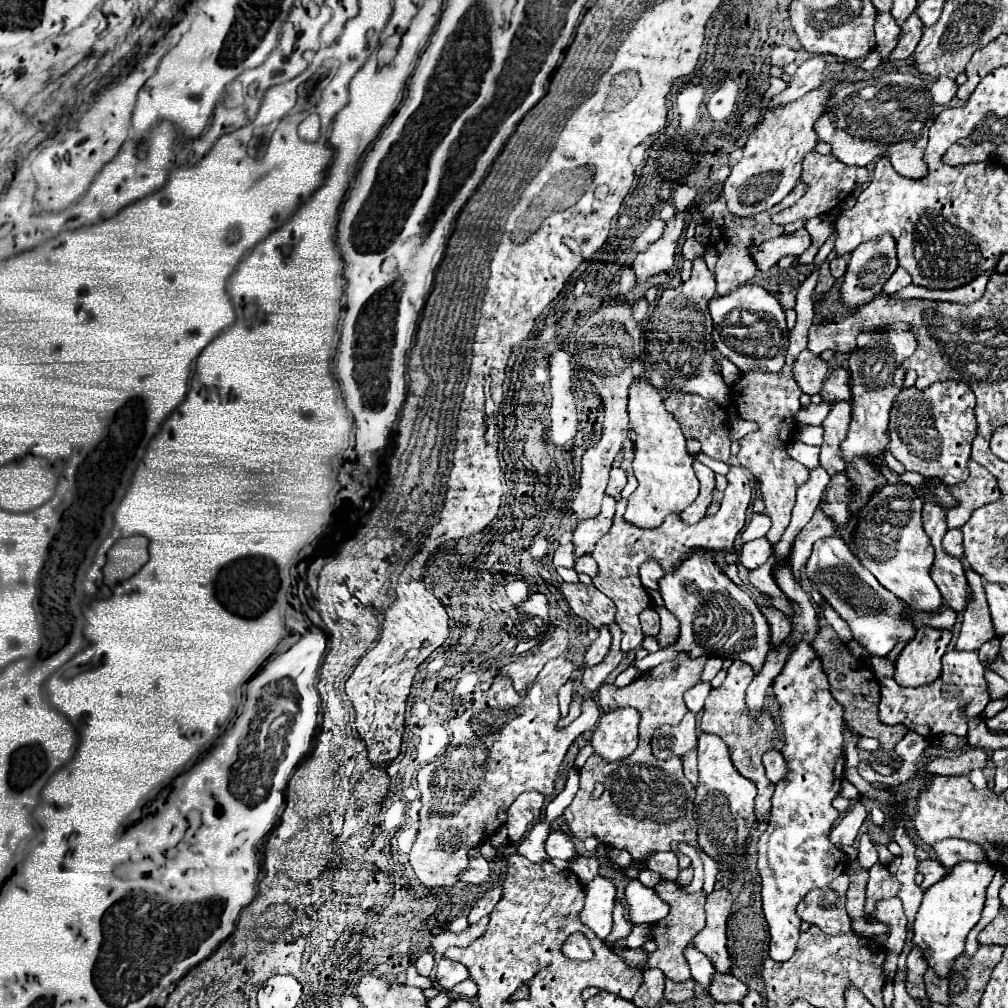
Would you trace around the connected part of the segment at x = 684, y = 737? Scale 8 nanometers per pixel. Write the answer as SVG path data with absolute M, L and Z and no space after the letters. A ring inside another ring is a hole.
M687 712L681 724L677 726L659 726L651 738L653 754L661 760L671 756L683 756L687 750L697 748L697 734L695 734L695 714Z

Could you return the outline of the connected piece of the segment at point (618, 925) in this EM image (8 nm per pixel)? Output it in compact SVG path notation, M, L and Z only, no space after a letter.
M617 904L617 906L615 906L615 914L613 914L613 930L611 930L611 934L607 936L607 940L605 940L607 946L617 944L619 940L625 940L625 938L631 934L633 924L629 924L629 922L625 920L623 912L625 912L625 908L623 908L621 904Z

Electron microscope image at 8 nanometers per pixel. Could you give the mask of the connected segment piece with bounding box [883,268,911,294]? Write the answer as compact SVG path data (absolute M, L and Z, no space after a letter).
M897 268L895 274L891 276L891 280L887 280L887 284L883 286L883 292L887 294L895 294L901 288L905 288L907 284L911 284L911 276L907 276L907 272L903 268Z

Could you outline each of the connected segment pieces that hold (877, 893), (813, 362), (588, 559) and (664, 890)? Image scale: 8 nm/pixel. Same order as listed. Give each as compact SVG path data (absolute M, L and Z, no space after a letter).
M877 862L869 870L869 882L867 882L867 912L873 914L875 902L879 902L883 898L897 896L897 892L899 892L899 882L895 880L895 876L889 874L889 870L881 862Z
M803 350L793 362L793 378L797 380L801 390L809 396L819 394L825 376L827 376L827 364L823 364L823 360L811 354L809 350Z
M591 554L581 556L581 558L575 560L575 570L577 570L577 572L585 572L585 574L589 574L589 576L593 578L593 576L597 574L597 562L593 560Z
M661 880L653 890L659 894L659 898L663 902L669 904L671 910L669 910L665 920L651 926L653 928L653 940L657 942L657 950L649 954L647 966L649 968L659 968L665 974L665 978L671 978L673 982L685 982L685 980L691 978L691 974L689 974L687 962L683 960L683 948L693 940L693 936L705 924L705 912L703 912L705 898L703 898L703 892L687 894L679 886L675 886L675 882L665 882L665 880Z

